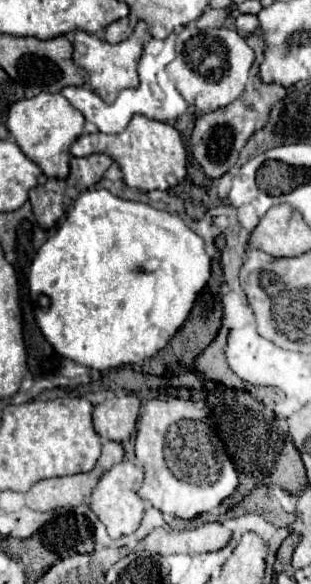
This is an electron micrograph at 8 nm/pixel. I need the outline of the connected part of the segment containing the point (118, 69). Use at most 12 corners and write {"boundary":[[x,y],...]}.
{"boundary":[[77,31],[73,59],[107,103],[139,85],[143,43]]}

